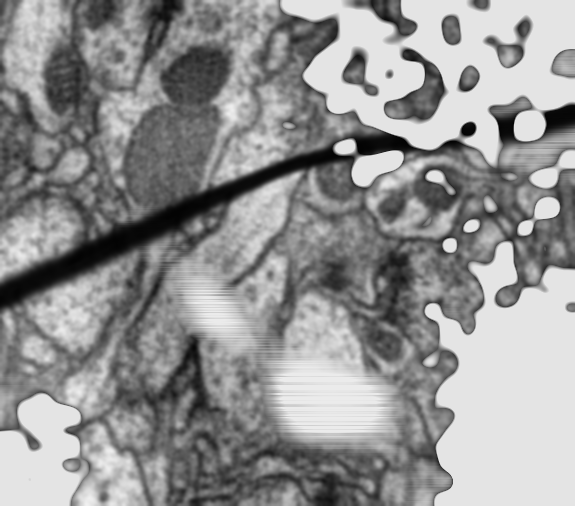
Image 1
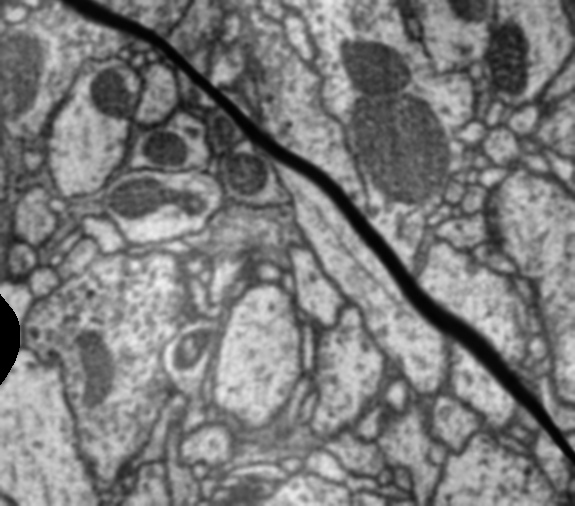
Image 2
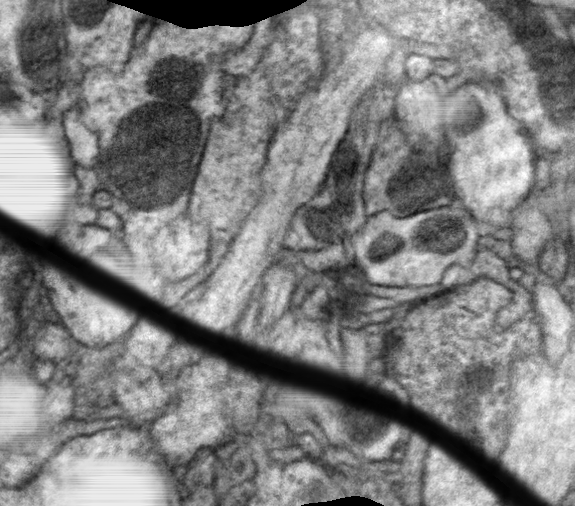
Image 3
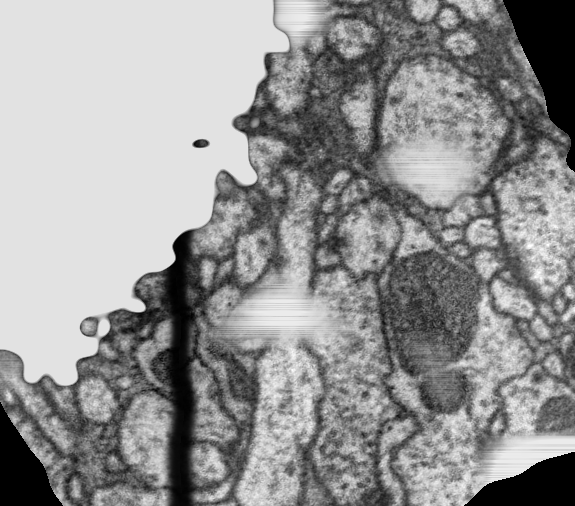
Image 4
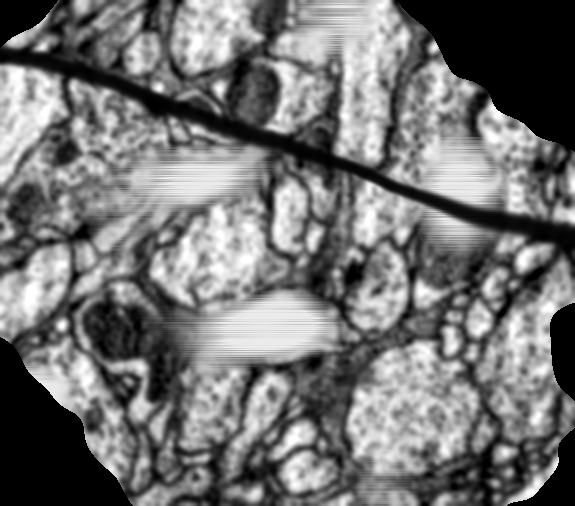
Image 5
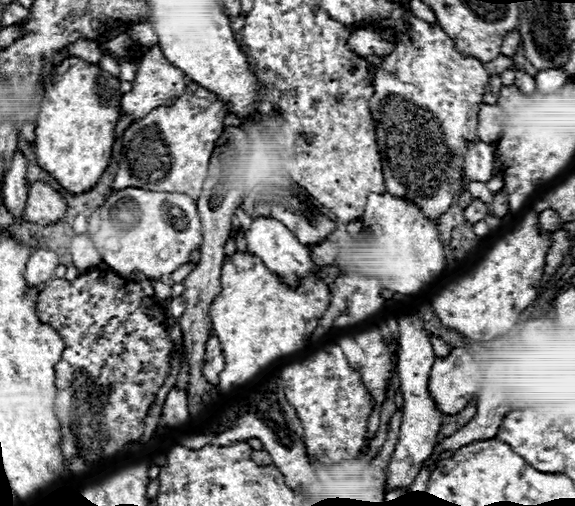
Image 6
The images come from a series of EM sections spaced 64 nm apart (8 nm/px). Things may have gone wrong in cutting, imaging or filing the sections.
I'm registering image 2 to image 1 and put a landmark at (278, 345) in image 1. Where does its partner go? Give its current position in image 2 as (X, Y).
(304, 349)

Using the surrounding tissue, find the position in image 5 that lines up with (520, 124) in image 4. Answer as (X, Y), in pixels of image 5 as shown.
(473, 450)

